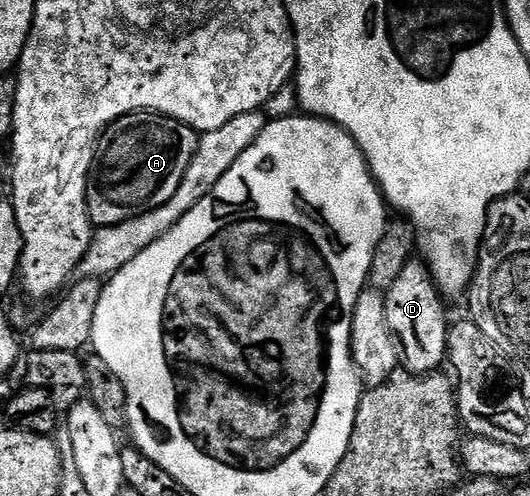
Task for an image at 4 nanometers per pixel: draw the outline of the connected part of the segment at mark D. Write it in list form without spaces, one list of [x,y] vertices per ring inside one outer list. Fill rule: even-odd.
[[[411,259],[407,267],[403,267],[399,279],[395,279],[395,283],[391,283],[391,287],[384,290],[384,295],[387,327],[391,327],[397,347],[401,351],[400,368],[415,377],[438,372],[442,368],[441,364],[444,361],[446,364],[447,361],[451,321],[450,318],[445,318],[446,302],[433,281],[428,264]]]

